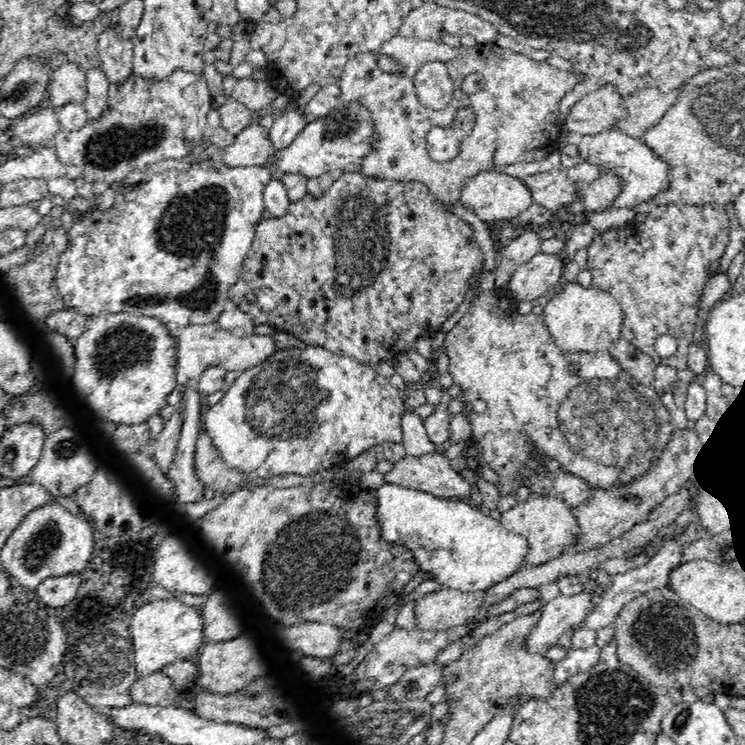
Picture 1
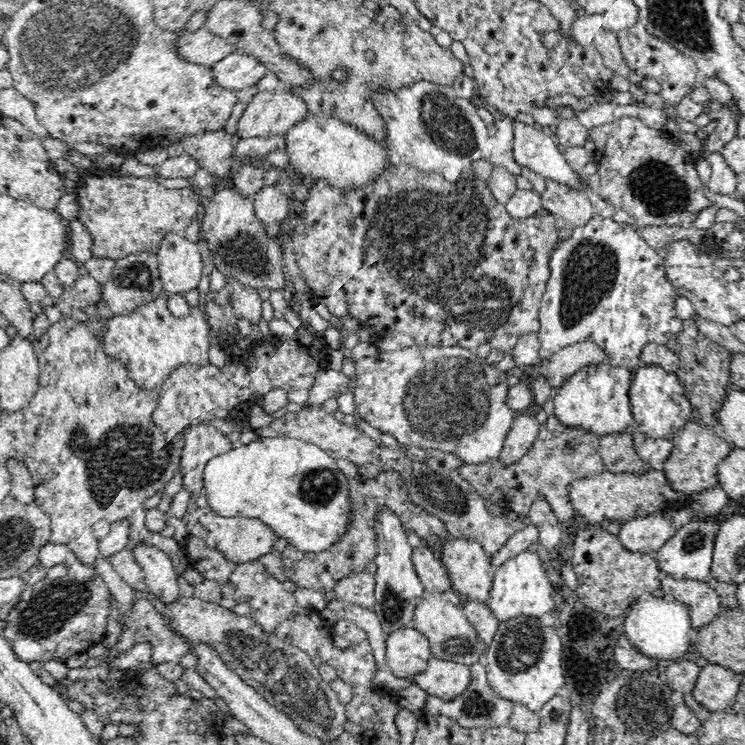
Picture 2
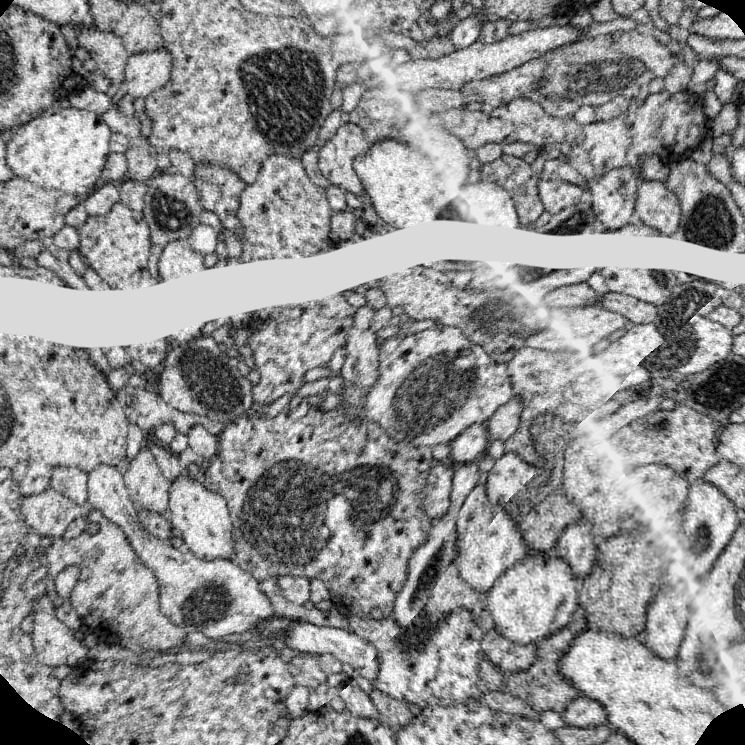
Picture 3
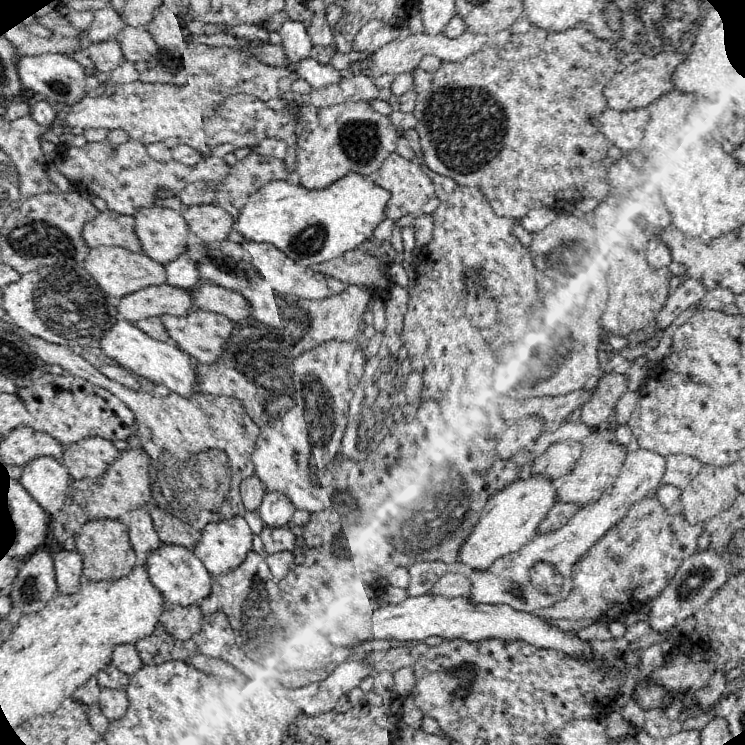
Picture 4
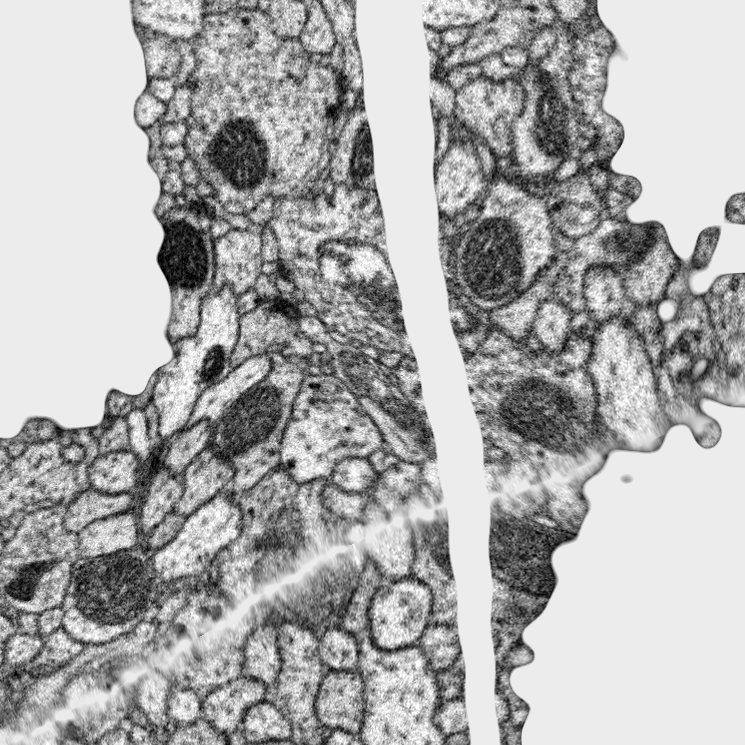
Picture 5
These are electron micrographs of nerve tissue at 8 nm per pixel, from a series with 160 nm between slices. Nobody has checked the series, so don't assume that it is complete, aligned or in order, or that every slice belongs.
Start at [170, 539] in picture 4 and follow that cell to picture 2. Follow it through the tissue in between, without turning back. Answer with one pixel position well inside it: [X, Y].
[618, 450]

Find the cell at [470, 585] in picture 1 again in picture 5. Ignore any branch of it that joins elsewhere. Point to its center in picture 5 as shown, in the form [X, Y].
[186, 370]

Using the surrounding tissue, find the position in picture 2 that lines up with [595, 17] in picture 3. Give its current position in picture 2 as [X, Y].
[254, 729]

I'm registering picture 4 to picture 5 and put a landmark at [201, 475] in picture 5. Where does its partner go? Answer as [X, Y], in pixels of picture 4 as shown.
[221, 342]

